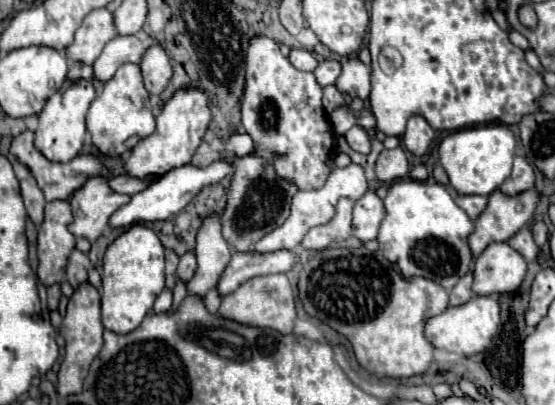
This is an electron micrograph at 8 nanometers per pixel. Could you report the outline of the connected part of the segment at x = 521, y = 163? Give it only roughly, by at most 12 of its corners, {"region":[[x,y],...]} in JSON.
{"region":[[516,156],[504,194],[520,194],[534,186],[534,166]]}

